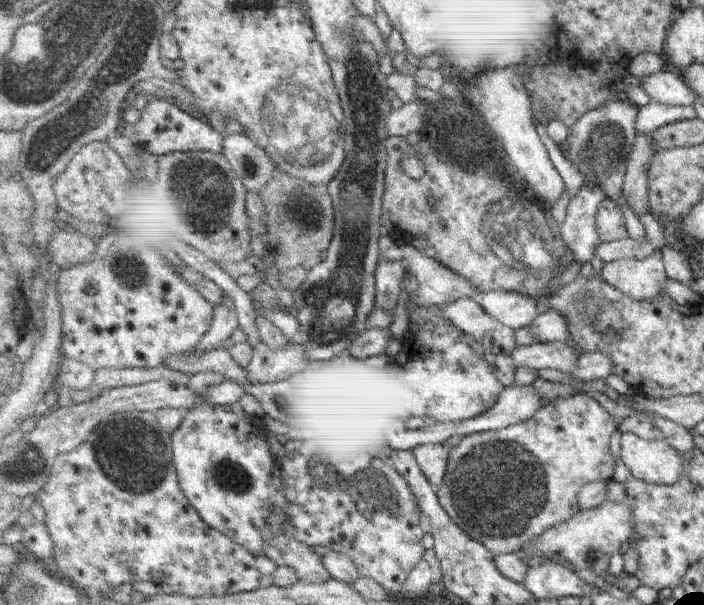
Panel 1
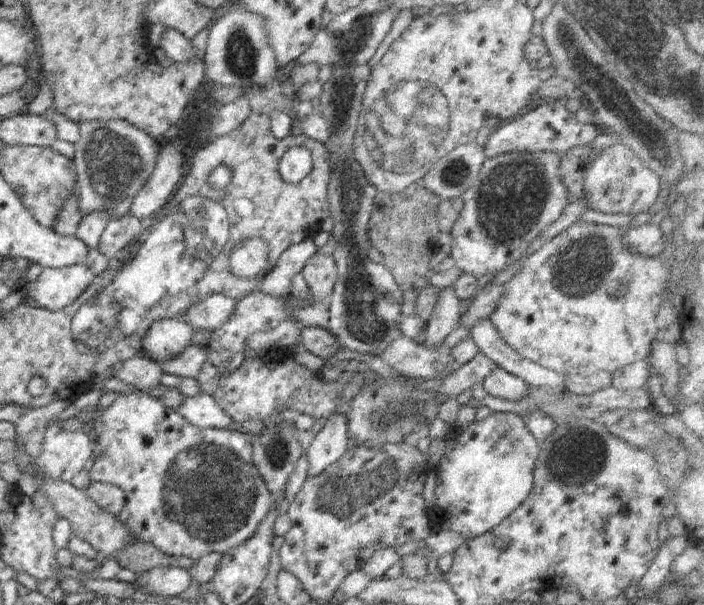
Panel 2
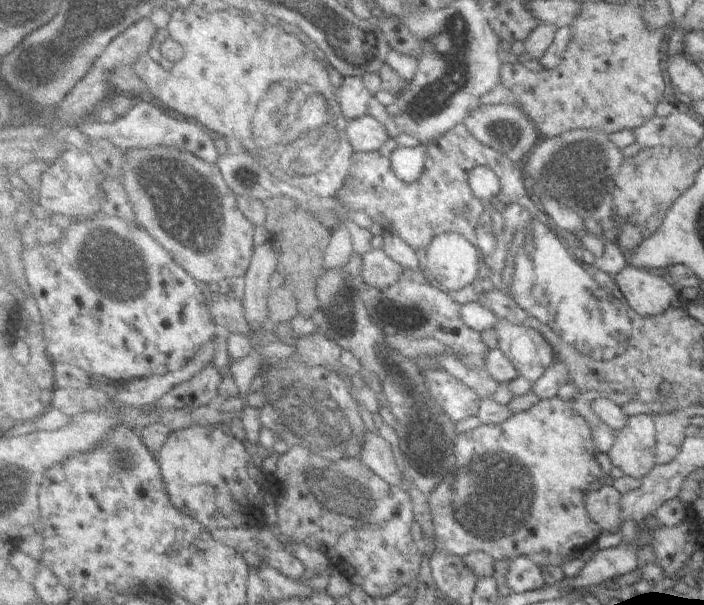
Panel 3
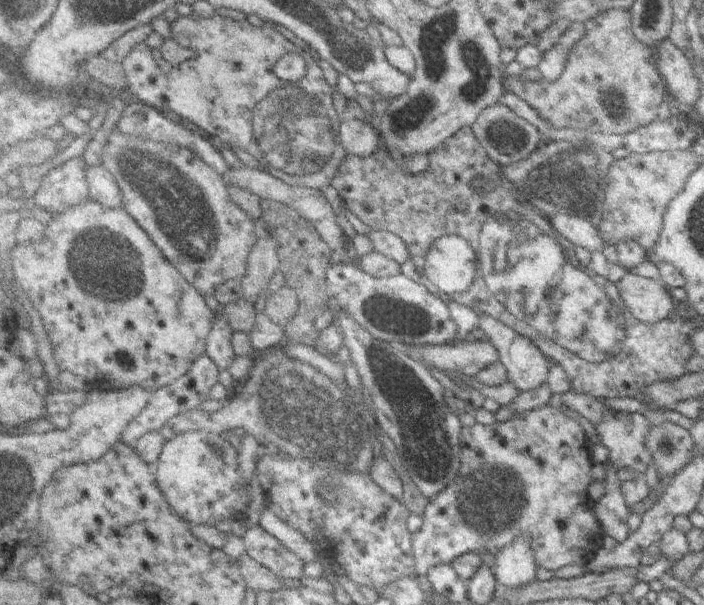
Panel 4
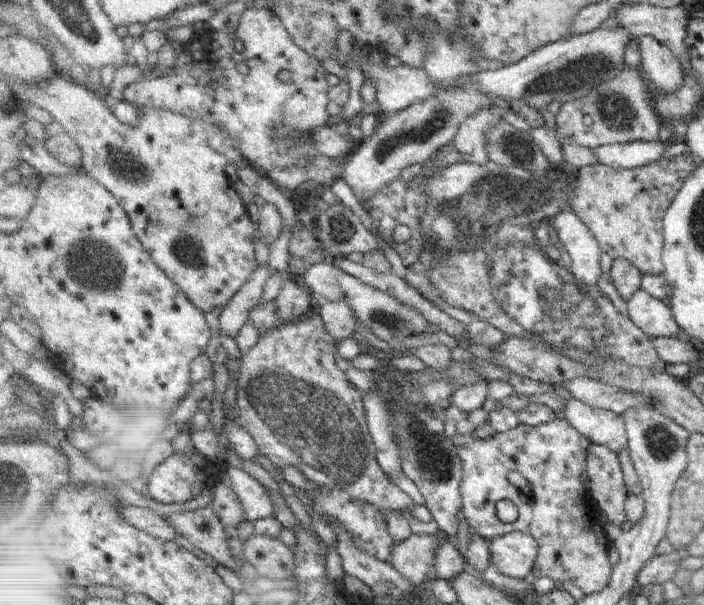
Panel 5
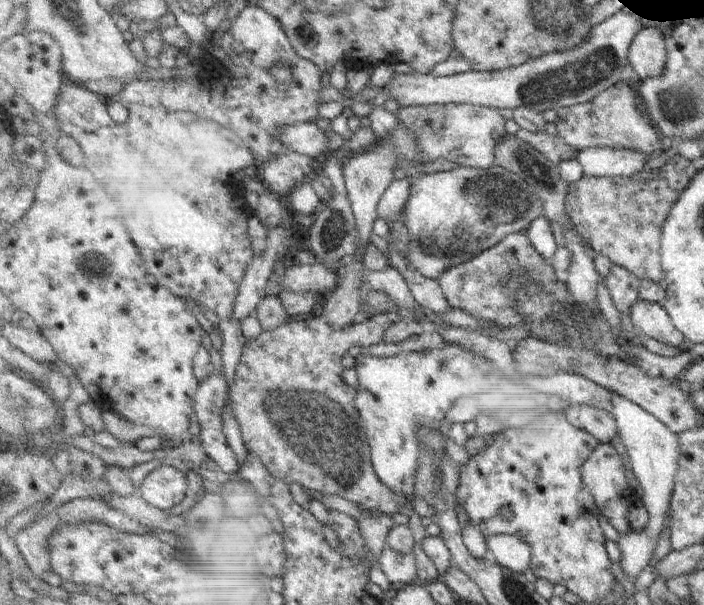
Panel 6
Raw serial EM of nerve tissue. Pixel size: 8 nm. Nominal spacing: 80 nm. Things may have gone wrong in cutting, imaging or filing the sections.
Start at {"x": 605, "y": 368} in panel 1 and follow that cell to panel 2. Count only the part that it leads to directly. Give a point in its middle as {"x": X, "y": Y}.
{"x": 140, "y": 373}

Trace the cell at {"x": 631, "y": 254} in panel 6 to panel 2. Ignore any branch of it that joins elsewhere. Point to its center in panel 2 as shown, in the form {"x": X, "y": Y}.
{"x": 42, "y": 179}

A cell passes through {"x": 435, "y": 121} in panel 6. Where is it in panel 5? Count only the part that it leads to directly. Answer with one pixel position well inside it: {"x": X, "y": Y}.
{"x": 471, "y": 141}

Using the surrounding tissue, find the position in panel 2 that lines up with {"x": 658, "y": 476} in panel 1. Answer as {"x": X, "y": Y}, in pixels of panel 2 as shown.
{"x": 45, "y": 476}

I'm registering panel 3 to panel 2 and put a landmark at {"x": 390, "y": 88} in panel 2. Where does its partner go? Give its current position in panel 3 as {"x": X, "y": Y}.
{"x": 313, "y": 88}

